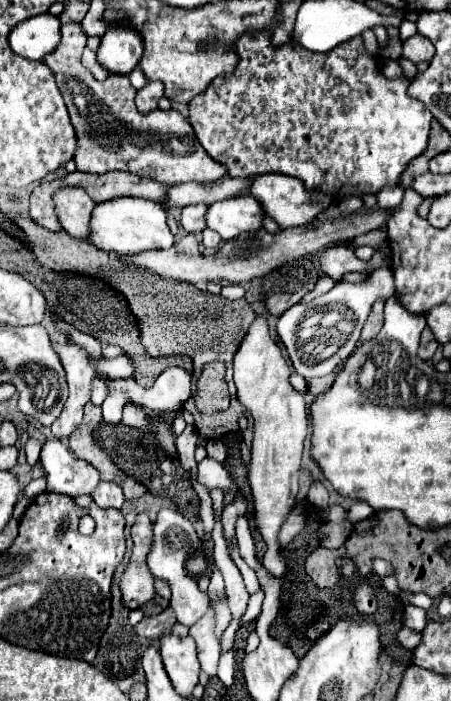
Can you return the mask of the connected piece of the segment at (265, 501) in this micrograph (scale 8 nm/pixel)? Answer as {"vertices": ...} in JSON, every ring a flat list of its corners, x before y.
{"vertices":[[256,314,248,334,244,336,240,348,232,360,234,366,234,384,238,388,238,400,246,412,254,418,254,444,252,444,252,462,250,486,254,496,256,526,266,540,267,550,262,562,270,574,281,576,285,573,284,557,278,550,278,530,284,518,290,514,296,492,298,492,298,472,302,458,302,442,306,438,306,404,300,392,290,384,290,366,282,356,282,348,270,336,268,320,264,314]]}

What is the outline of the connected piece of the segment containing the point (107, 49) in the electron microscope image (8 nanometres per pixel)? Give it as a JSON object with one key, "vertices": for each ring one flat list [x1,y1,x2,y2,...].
{"vertices":[[110,24,98,48,98,62,116,74,128,74,144,52,142,36,130,24]]}

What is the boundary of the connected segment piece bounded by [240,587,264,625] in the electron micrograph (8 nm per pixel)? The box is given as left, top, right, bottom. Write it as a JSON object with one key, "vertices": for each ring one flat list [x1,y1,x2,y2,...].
{"vertices":[[260,587,259,591,250,596,247,611,241,617,240,625,255,619,261,612,261,606,264,599,264,590]]}

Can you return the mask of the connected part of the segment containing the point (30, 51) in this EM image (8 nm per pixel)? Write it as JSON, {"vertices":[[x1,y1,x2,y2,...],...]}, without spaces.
{"vertices":[[40,14,36,20,24,20,10,32,10,48,28,60,42,60,60,44,60,20,52,14]]}

